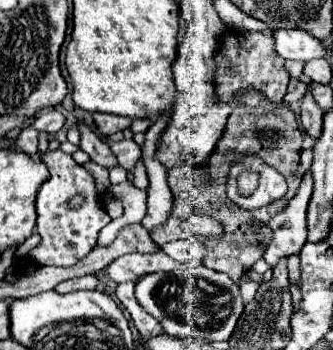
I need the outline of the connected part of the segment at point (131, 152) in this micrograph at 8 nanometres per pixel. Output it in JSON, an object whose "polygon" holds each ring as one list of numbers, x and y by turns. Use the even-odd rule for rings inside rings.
{"polygon":[[104,139,106,145,110,145,112,153,116,155,116,159,120,161,120,165,126,169,126,171,132,171,138,157,140,157,140,147,132,141,132,139,124,139,124,141,110,141,110,139]]}

